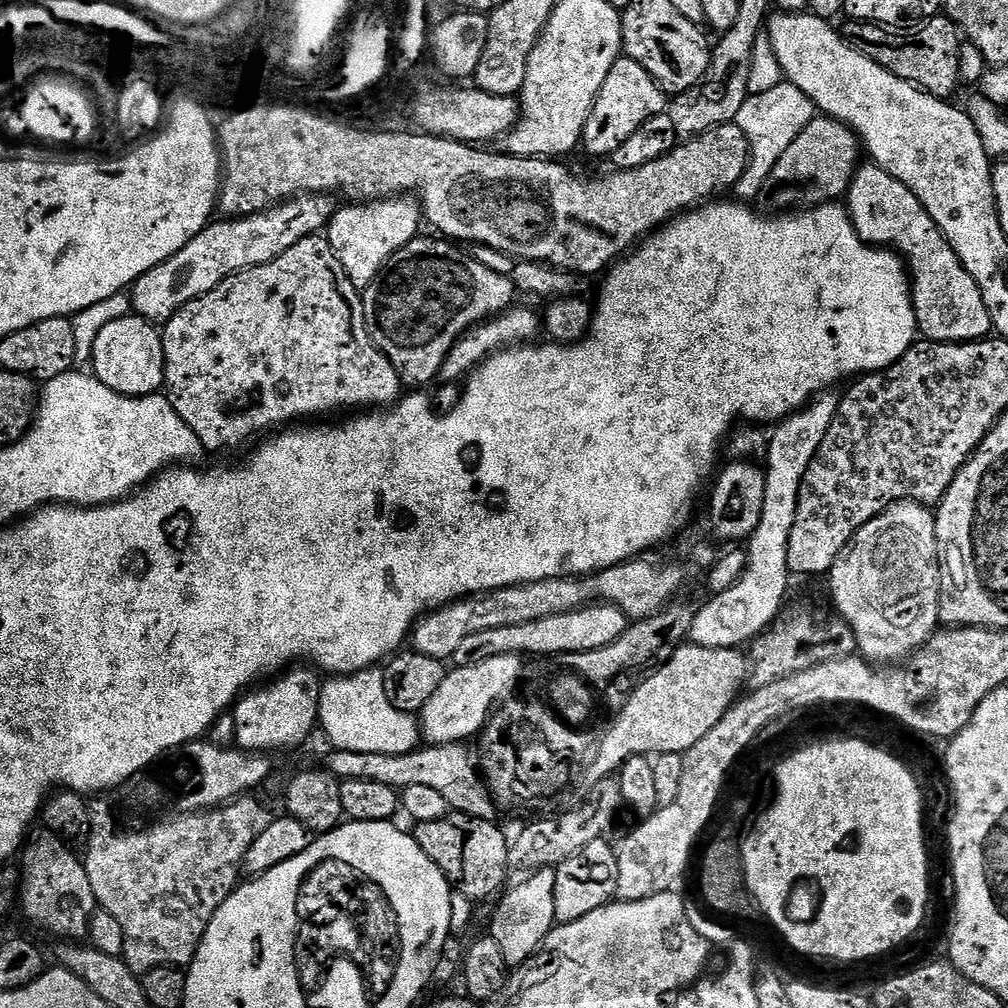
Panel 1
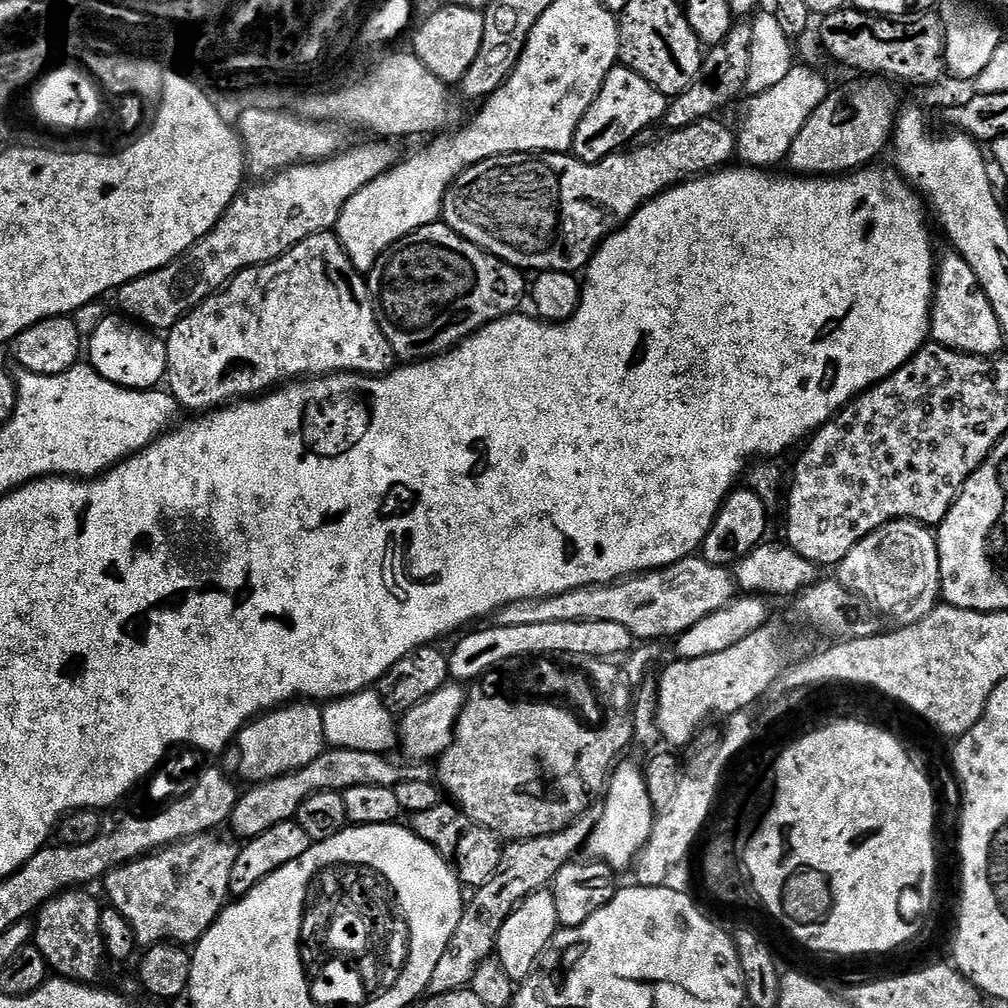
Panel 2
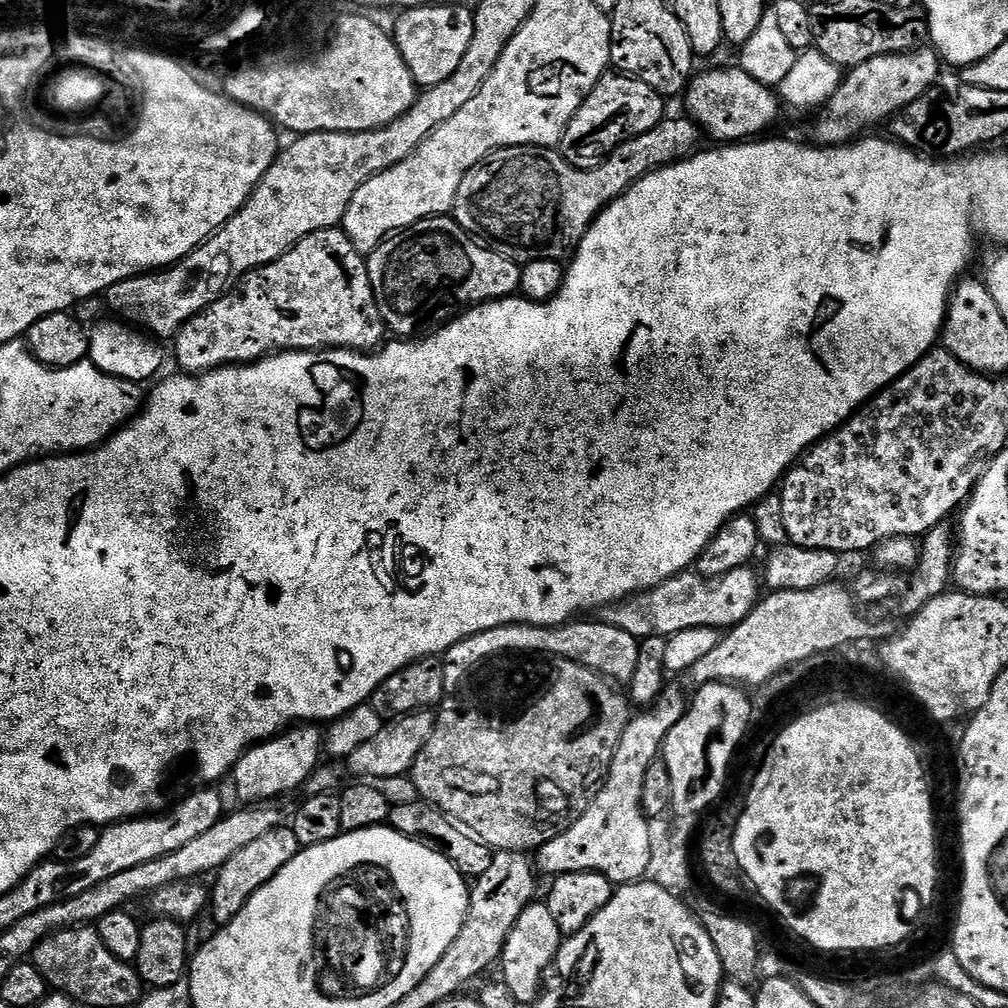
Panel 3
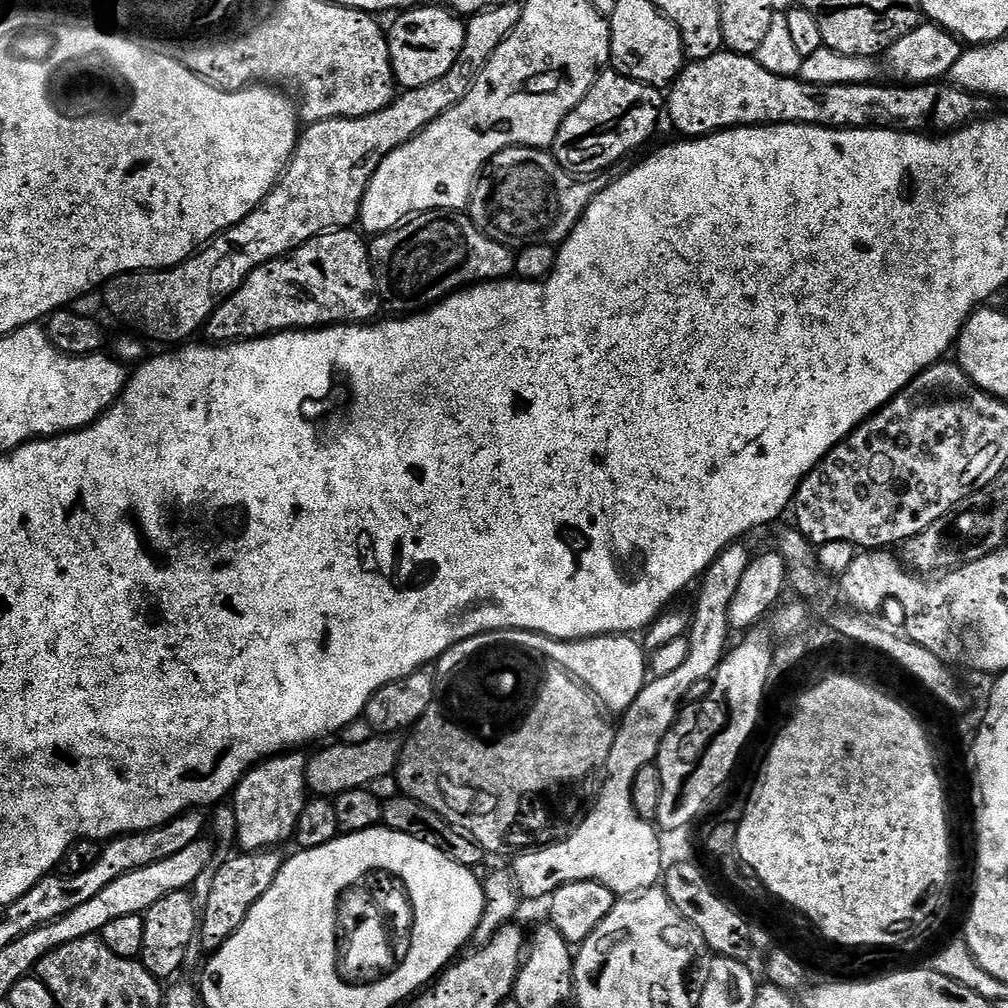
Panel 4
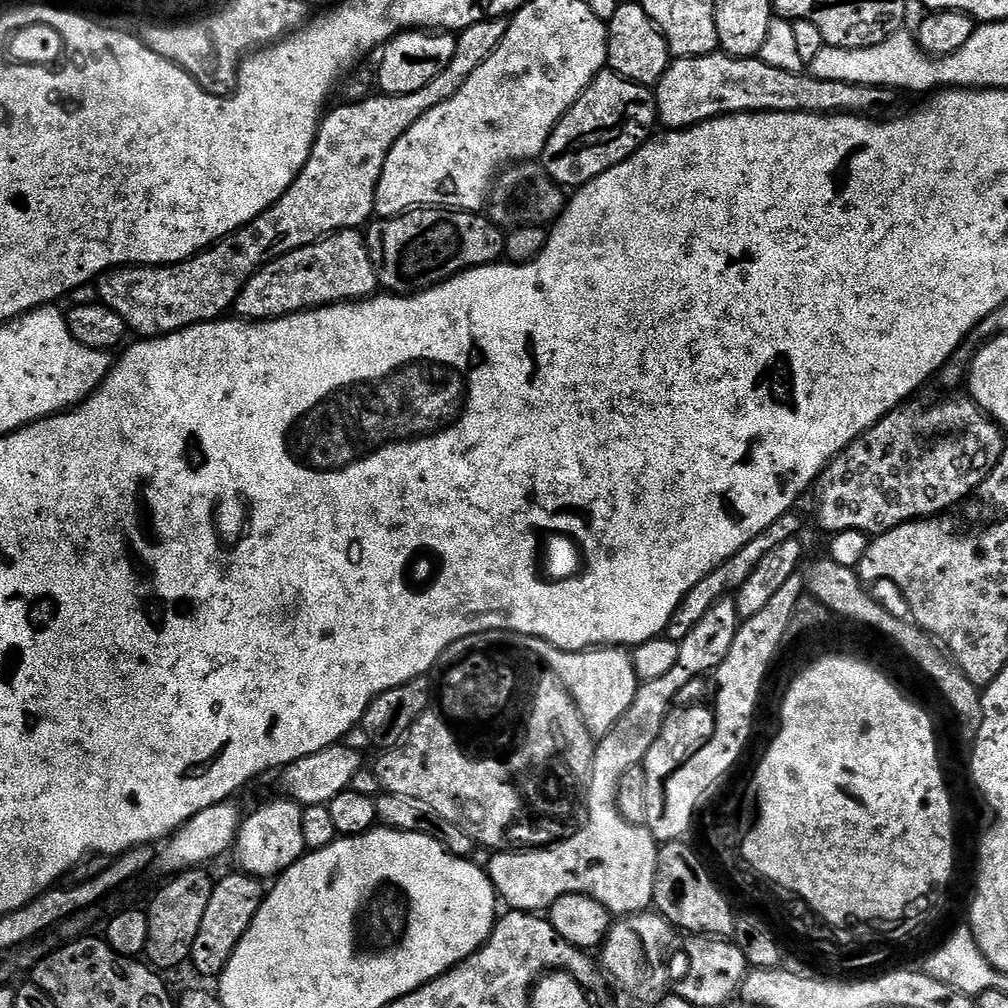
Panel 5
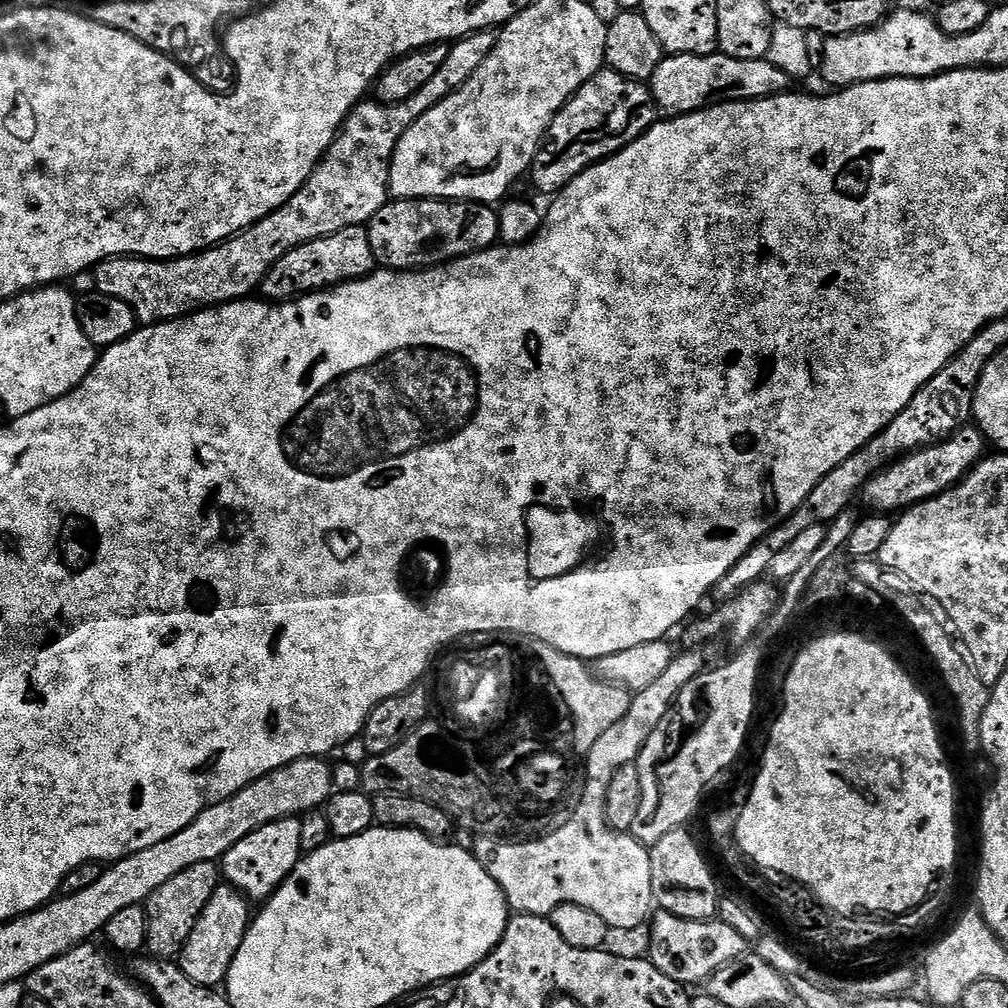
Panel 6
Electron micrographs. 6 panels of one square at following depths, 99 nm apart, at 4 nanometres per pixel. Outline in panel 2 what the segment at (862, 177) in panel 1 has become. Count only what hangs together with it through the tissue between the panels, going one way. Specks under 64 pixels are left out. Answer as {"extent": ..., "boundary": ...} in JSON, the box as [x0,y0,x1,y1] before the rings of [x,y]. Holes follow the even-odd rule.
{"extent":[930,250,1006,356],"boundary":[[[948,250],[945,256],[941,255],[938,260],[936,269],[936,282],[932,293],[932,318],[930,321],[930,336],[935,343],[941,344],[944,348],[953,348],[955,352],[969,352],[971,356],[994,356],[1001,351],[1000,348],[1006,344],[1006,337],[1002,334],[1002,326],[998,322],[998,314],[994,314],[994,306],[990,306],[990,298],[986,298],[984,287],[978,282],[978,278],[974,274],[974,270],[970,270],[970,266],[962,259],[960,253],[955,250]]]}

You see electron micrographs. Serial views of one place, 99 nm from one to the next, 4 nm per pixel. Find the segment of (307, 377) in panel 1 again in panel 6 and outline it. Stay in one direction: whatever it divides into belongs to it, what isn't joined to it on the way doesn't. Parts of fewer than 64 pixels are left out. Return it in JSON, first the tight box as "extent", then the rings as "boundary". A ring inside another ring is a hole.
{"extent":[259,224,376,302],"boundary":[[[359,224],[306,242],[290,250],[290,254],[278,258],[278,262],[274,262],[274,266],[260,283],[259,291],[263,299],[269,302],[295,300],[296,297],[310,292],[331,290],[337,284],[345,284],[348,280],[361,280],[370,275],[376,267],[374,250],[370,250],[367,227]]]}

